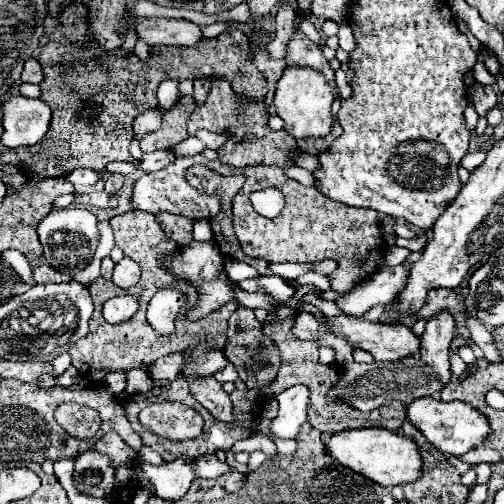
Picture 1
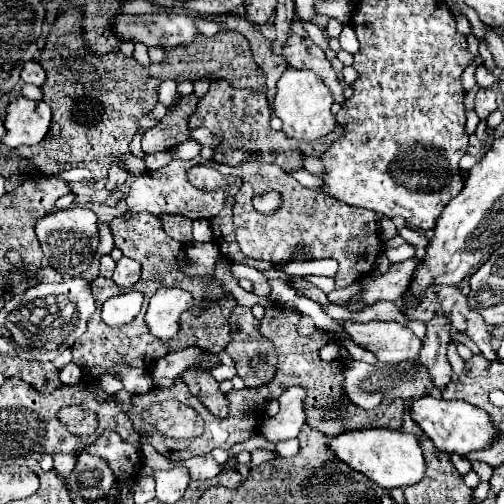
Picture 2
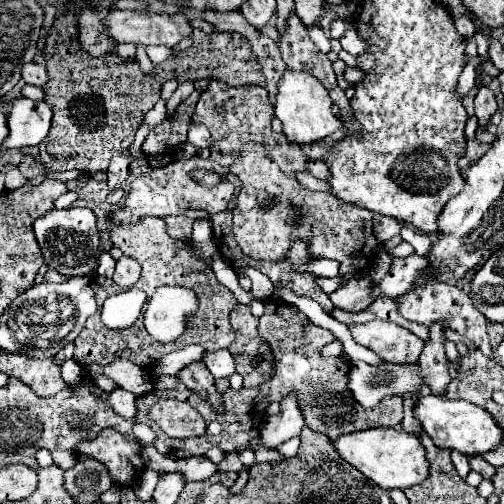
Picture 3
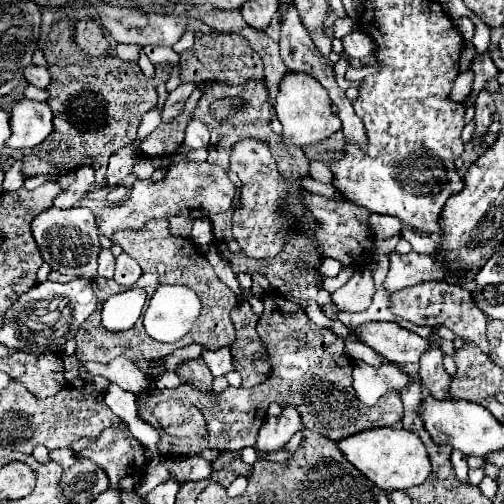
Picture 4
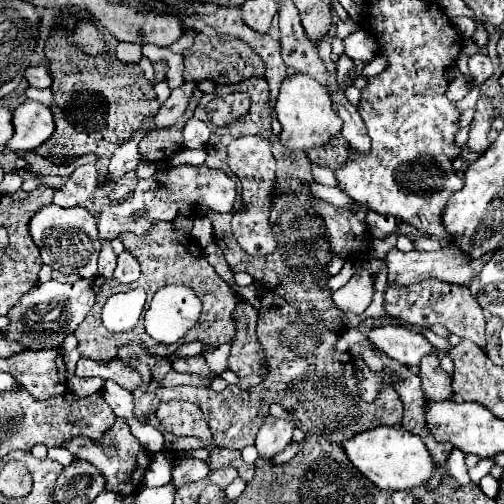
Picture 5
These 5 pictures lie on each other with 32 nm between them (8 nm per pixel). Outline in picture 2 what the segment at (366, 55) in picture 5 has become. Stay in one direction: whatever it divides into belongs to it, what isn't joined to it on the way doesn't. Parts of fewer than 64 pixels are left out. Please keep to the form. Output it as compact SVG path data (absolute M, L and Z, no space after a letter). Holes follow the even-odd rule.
M346 24L346 26L342 28L338 40L340 40L342 50L348 50L350 54L356 54L356 52L360 50L360 42L358 42L358 38L356 38L356 34L354 34L354 30L352 30L350 24Z

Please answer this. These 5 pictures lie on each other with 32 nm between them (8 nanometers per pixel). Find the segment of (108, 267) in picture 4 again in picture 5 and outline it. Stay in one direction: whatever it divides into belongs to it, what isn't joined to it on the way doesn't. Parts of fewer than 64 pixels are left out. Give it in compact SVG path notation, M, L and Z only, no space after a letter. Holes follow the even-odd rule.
M104 244L100 258L98 258L98 274L104 278L112 278L114 268L116 268L116 254L112 252L112 248L108 244Z

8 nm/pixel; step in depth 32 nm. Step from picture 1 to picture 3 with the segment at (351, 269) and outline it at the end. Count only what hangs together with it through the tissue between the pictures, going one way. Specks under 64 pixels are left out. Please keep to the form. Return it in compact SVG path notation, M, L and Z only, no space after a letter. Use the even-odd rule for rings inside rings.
M248 144L244 148L240 148L240 158L234 164L234 174L242 180L242 188L240 194L236 196L236 208L234 208L234 236L236 242L240 246L240 250L256 260L282 260L286 256L286 252L292 248L292 244L296 240L302 240L308 244L308 250L312 252L314 258L334 258L340 262L340 278L344 282L348 282L350 278L354 278L354 274L358 272L366 272L370 270L374 258L376 258L376 250L380 246L380 242L374 236L372 230L372 218L374 212L358 208L354 204L346 204L342 200L336 200L336 196L326 194L326 192L312 192L306 190L304 186L298 184L296 178L286 176L276 164L274 160L270 160L268 152L256 144ZM274 196L276 198L276 208L268 208L262 210L256 206L256 202L262 202L266 198Z

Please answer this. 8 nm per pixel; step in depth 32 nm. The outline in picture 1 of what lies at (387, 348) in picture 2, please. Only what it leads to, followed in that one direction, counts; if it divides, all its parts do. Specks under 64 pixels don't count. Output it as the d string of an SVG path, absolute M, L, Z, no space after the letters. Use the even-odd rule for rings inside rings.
M302 310L302 312L296 312L292 332L296 338L312 340L320 348L332 348L336 352L338 364L352 362L352 350L366 350L374 356L376 362L396 362L406 356L414 356L416 350L420 348L420 340L408 326L368 322L368 320L352 318L352 316L334 316L334 318L328 318L324 324L324 322L318 322L314 314Z

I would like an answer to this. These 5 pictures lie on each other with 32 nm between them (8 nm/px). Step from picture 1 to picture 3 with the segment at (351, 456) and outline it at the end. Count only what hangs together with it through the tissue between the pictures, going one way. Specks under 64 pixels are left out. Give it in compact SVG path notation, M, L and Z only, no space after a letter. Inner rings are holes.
M370 428L360 432L344 434L332 440L332 446L348 464L360 470L366 478L376 482L380 488L410 488L420 484L428 476L428 460L424 456L424 448L414 434L404 432L402 428Z

